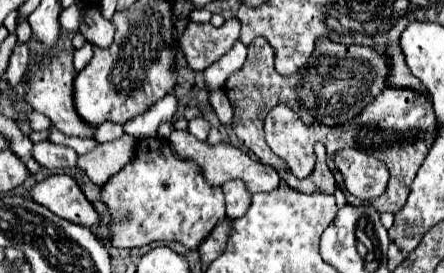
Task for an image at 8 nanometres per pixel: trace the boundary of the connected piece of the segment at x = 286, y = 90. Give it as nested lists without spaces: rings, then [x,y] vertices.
[[[321,37],[315,45],[313,55],[303,67],[303,77],[283,77],[275,71],[275,55],[267,41],[259,39],[249,45],[249,55],[245,65],[231,73],[225,81],[225,93],[233,105],[233,123],[231,129],[239,137],[239,141],[251,149],[261,163],[271,165],[277,169],[281,179],[295,191],[313,193],[315,189],[323,189],[325,193],[335,191],[335,177],[333,171],[326,163],[326,148],[321,143],[316,143],[314,151],[317,157],[313,172],[307,179],[295,179],[289,171],[287,163],[269,151],[265,137],[263,137],[263,117],[267,111],[279,103],[285,103],[289,109],[295,109],[301,119],[315,119],[325,125],[343,125],[357,117],[363,107],[367,107],[383,89],[387,89],[387,79],[391,73],[391,63],[387,53],[379,53],[373,47],[357,47],[357,45],[341,45],[333,43],[327,37]]]

